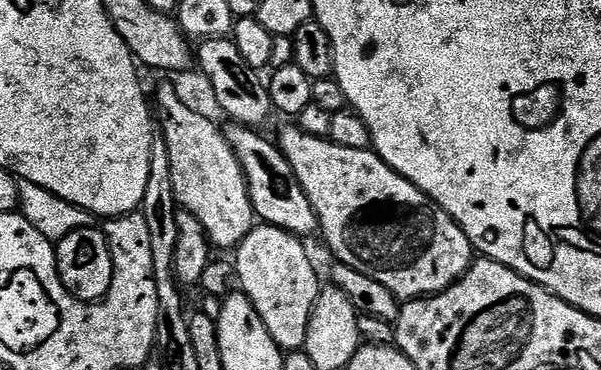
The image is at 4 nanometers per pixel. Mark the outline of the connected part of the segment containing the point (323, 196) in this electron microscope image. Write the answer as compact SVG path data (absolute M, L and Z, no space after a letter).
M290 123L287 125L290 126L279 137L276 137L276 144L288 159L300 187L304 187L304 195L308 195L308 203L312 203L312 207L316 211L320 237L326 240L327 247L338 256L337 260L341 264L352 267L356 271L364 271L364 275L376 279L376 283L384 283L384 287L388 287L388 291L392 291L395 297L399 299L433 297L435 293L442 293L449 285L455 285L469 271L472 262L475 260L476 250L471 245L468 235L423 189L401 177L392 167L388 167L388 163L384 163L384 159L379 157L373 148L364 151L352 151L352 147L340 147L336 142L327 138L308 135L303 129L299 129L297 124Z

